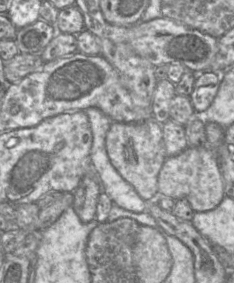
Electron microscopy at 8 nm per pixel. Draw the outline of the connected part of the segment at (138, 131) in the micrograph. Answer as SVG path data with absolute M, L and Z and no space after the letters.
M153 119L138 123L112 122L106 135L106 150L112 166L146 202L158 197L158 175L167 159L161 124Z

